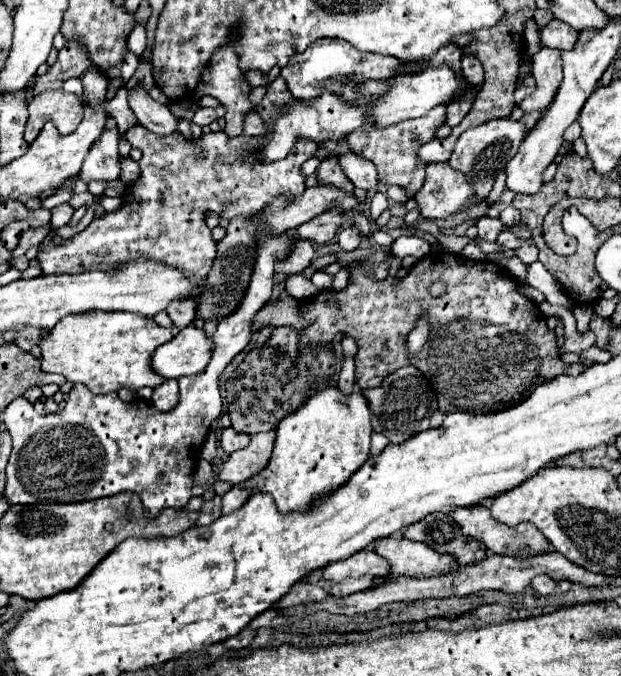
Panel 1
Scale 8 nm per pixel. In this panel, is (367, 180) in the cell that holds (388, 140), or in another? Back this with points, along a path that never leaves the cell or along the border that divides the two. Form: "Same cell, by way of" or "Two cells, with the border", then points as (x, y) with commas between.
Two cells, with the border (346, 140), (353, 153), (356, 153), (363, 159), (368, 159), (376, 167), (380, 182)

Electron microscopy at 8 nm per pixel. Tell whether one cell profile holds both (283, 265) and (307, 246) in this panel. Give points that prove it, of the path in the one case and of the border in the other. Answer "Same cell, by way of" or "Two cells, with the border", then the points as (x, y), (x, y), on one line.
Same cell, by way of (300, 261)

